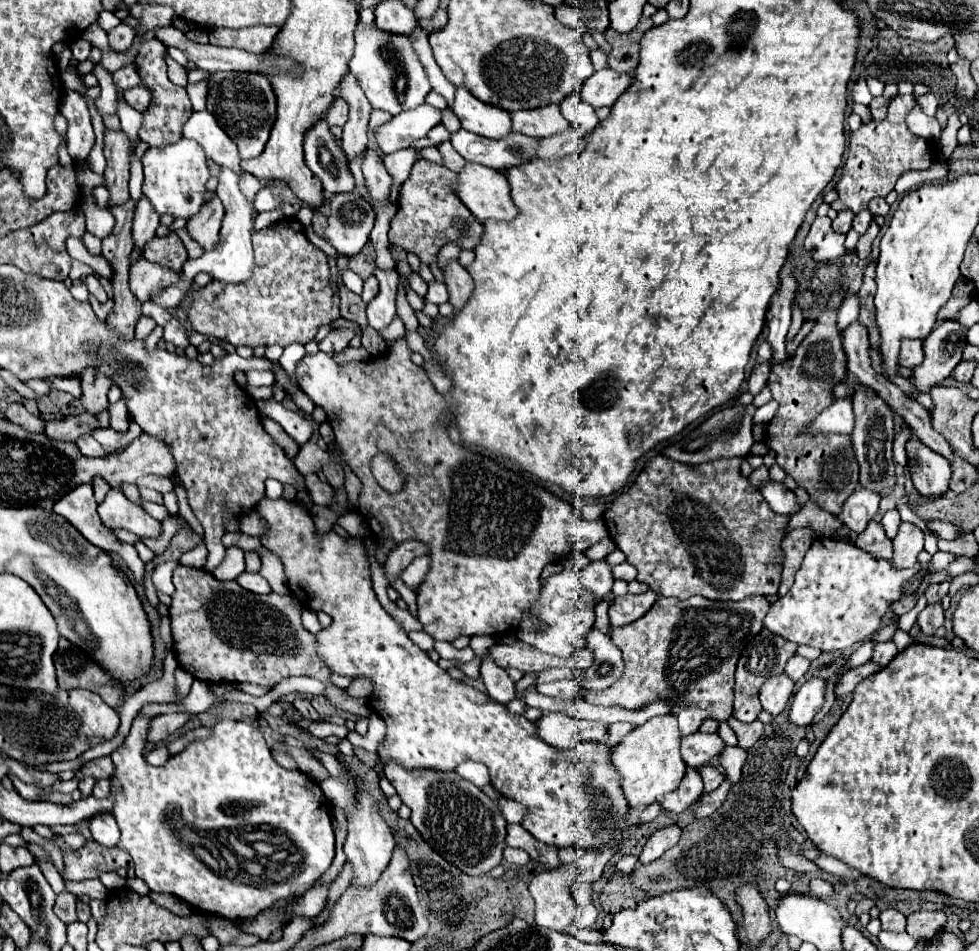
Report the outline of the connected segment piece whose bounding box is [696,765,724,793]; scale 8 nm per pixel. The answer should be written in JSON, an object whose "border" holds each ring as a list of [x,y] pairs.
{"border":[[[702,765],[702,767],[698,767],[696,771],[700,773],[700,777],[702,777],[702,781],[704,781],[704,791],[702,791],[702,793],[712,793],[712,791],[718,789],[720,783],[724,781],[724,775],[718,773],[716,769],[708,767],[708,765]]]}

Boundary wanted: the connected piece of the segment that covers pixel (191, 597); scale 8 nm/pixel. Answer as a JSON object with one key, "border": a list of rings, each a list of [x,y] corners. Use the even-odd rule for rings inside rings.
{"border":[[[178,565],[174,569],[174,595],[170,605],[170,623],[172,623],[172,635],[176,637],[176,651],[178,651],[178,663],[192,673],[196,679],[202,679],[206,683],[254,683],[260,687],[274,687],[282,679],[306,675],[320,679],[326,685],[324,697],[336,705],[336,687],[330,681],[330,667],[322,661],[322,657],[316,651],[316,637],[308,633],[302,627],[302,605],[294,595],[254,595],[242,587],[238,587],[236,581],[218,581],[204,569],[192,569]]]}

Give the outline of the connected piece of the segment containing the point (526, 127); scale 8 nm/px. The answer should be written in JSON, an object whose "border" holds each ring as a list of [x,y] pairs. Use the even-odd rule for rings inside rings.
{"border":[[[552,103],[552,105],[530,109],[530,111],[514,111],[512,127],[516,133],[542,139],[542,137],[550,137],[550,135],[566,131],[570,123],[566,123],[566,119],[562,117],[560,107]]]}

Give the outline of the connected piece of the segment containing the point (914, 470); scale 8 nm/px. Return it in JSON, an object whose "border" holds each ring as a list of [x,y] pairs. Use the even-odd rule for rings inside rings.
{"border":[[[918,437],[906,443],[906,455],[912,483],[922,497],[938,497],[948,489],[950,463],[942,455],[928,449]]]}

